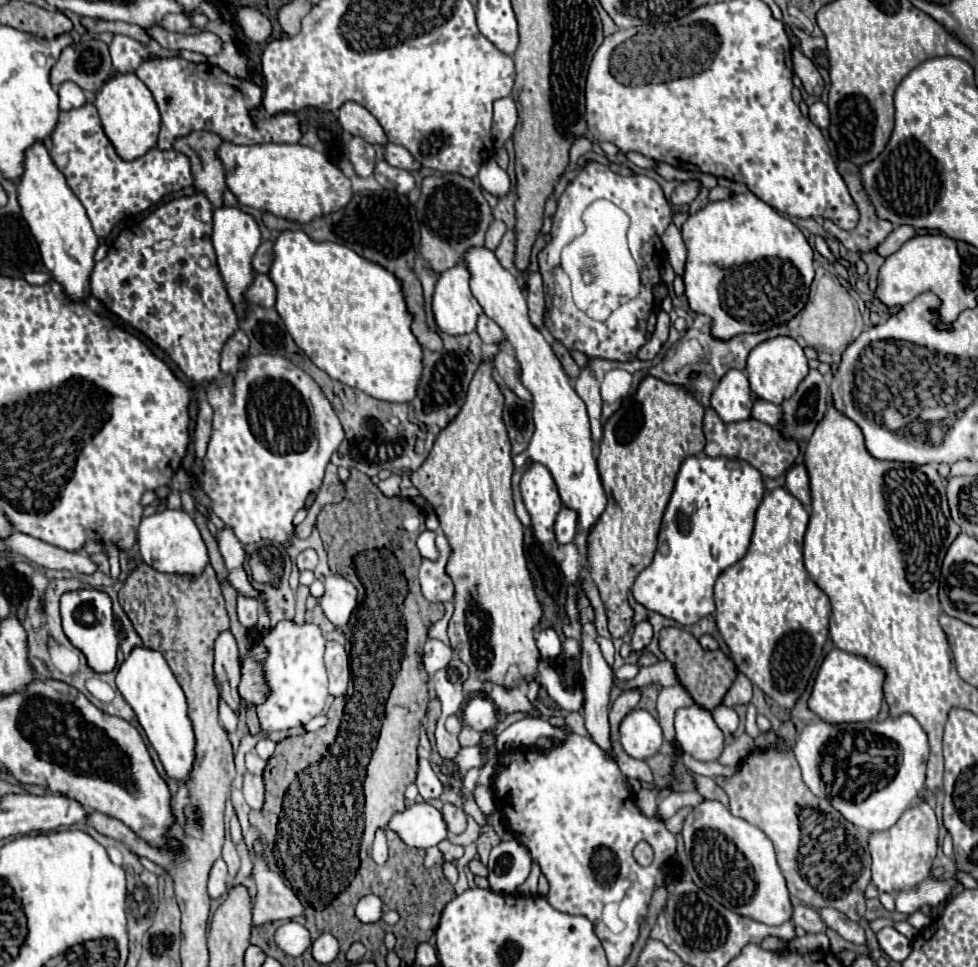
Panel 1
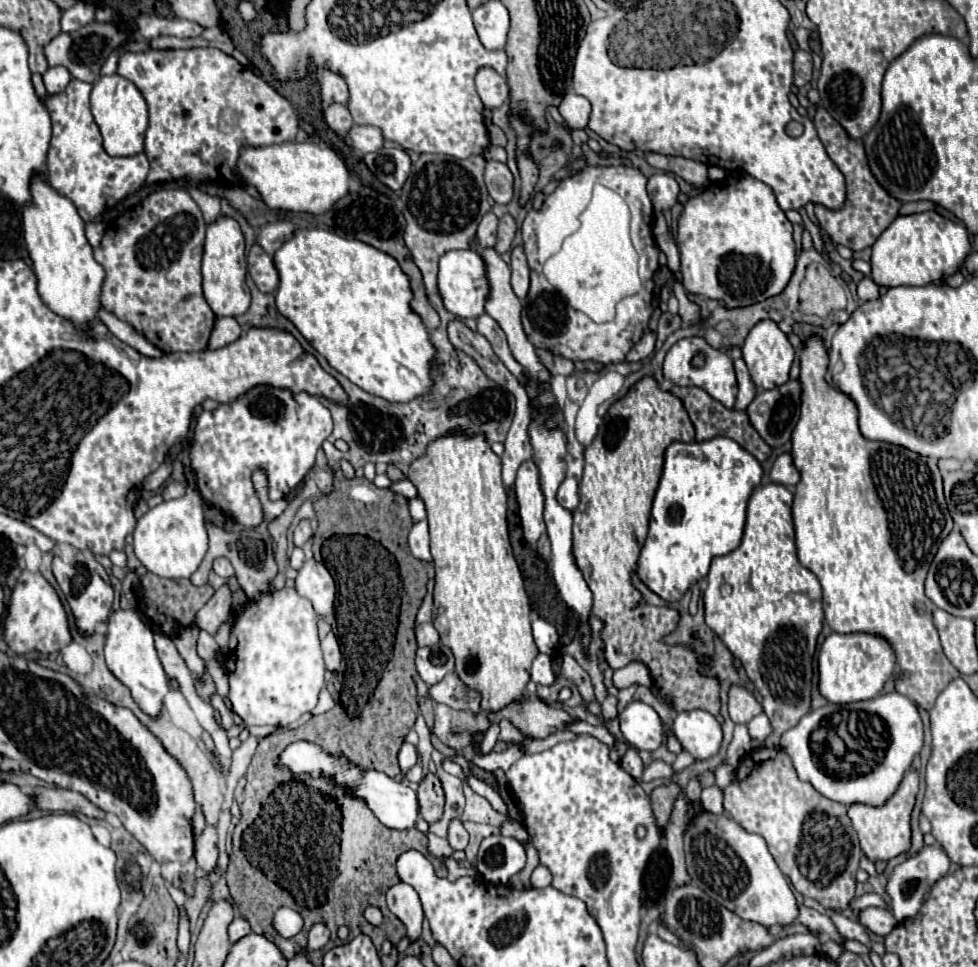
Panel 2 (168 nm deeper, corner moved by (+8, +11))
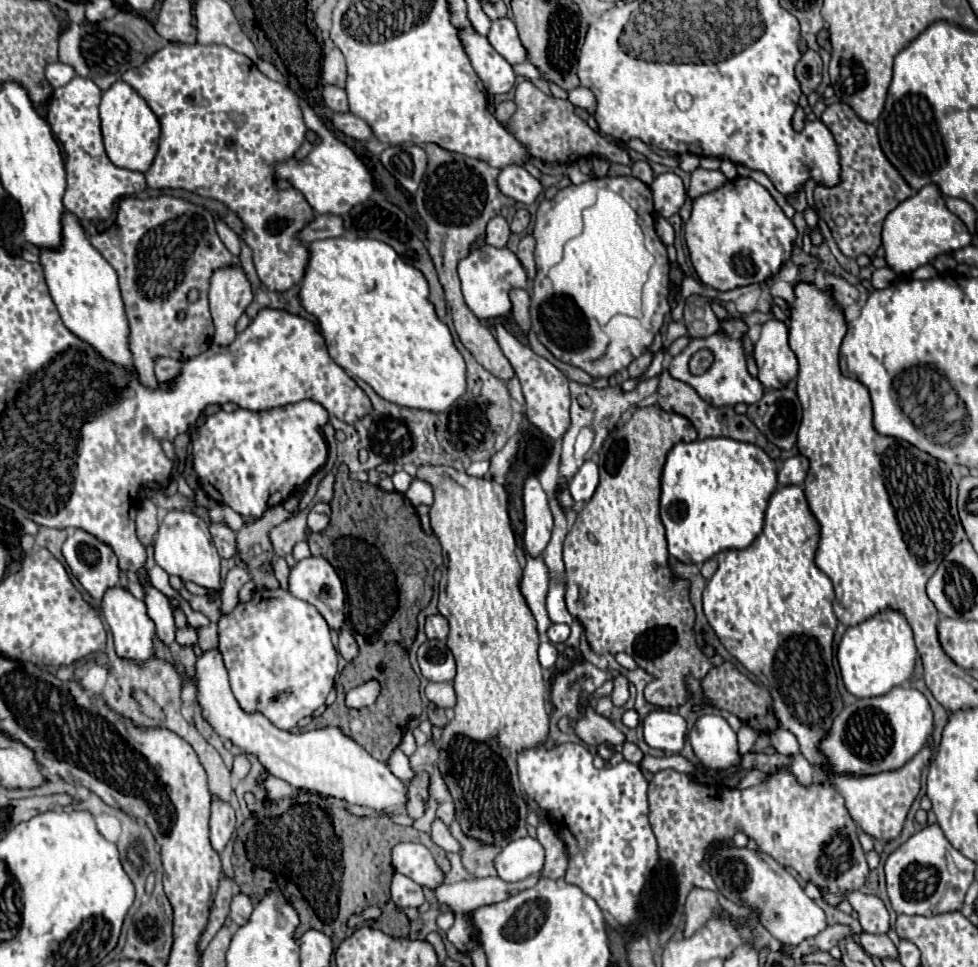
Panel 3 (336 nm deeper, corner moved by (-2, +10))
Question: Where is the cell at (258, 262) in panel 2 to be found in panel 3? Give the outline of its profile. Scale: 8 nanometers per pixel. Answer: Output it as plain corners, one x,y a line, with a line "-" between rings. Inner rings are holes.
168,44
166,48
162,48
160,52
152,54
140,68
130,68
128,72
124,72
122,76
124,82
128,82
146,102
148,106
152,108
152,112
158,116
158,122
160,122
160,128
162,128
162,134
160,134
160,142
158,142
158,154
150,166
150,170
146,172
146,182
150,188
182,188
182,190
190,190
194,194
200,194
200,196
206,196
206,198
214,198
214,200
220,200
224,202
230,210
238,212
238,216
242,218
242,222
246,224
246,232
242,234
242,238
246,240
246,244
252,248
252,254
254,254
254,266
256,266
256,272
258,272
258,278
260,282
272,290
272,292
284,292
284,290
290,290
294,284
298,284
304,276
304,268
306,268
306,260
308,260
308,250
304,244
300,244
296,240
296,232
302,230
302,226
306,222
312,220
312,208
308,206
308,202
304,200
304,196
294,190
294,188
286,188
286,190
276,190
274,188
274,168
272,164
276,160
284,160
284,158
290,158
294,156
294,152
302,146
304,138
306,138
306,124
304,124
304,118
302,118
302,108
300,108
300,98
282,82
274,82
270,78
266,78
250,58
230,50
228,46
202,46
202,44
192,44
192,46
178,46
178,44

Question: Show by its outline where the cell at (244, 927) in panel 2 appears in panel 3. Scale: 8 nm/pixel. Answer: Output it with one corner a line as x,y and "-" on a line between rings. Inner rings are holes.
236,894
232,898
232,906
230,906
230,918
238,924
238,926
244,926
248,922
248,916
252,914
252,902
246,894

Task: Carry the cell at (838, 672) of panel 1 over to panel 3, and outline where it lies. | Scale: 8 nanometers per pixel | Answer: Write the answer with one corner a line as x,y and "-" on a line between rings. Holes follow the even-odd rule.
896,610
880,612
866,622
852,626
844,632
838,644
838,666
842,674
842,682
850,694
856,698
872,698
888,694
892,688
902,686
910,680
914,662
916,662
916,646
912,638
912,628
904,620
904,616

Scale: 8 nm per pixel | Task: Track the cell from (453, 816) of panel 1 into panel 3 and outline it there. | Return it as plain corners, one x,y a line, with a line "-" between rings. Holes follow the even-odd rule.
418,772
408,786
408,816
420,818
424,814
426,800
430,798
430,776
428,772

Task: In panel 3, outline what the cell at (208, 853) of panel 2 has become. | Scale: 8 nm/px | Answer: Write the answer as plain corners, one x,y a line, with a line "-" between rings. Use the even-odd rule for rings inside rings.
212,800
212,816
210,816
210,842
212,848
222,854
230,836
234,834
234,810
226,802

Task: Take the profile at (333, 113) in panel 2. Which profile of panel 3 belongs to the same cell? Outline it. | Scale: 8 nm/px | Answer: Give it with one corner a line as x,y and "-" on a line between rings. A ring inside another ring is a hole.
324,86
322,98
324,98
324,104
332,112
350,112
348,110
348,98
346,98
346,92
342,88
338,88
338,86

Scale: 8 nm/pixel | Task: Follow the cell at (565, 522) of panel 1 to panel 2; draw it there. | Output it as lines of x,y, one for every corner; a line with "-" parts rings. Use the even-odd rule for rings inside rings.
568,475
558,489
558,501
566,507
566,509
576,509
578,507
578,477

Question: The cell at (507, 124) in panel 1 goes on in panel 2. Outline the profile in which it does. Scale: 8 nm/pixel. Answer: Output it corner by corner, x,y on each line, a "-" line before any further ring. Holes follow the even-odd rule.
480,67
476,73
476,91
488,109
500,107
510,93
506,77
498,75
492,67

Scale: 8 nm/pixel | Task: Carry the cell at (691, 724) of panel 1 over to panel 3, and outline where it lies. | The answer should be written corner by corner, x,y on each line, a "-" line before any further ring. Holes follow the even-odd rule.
702,714
690,730
690,744
708,768
728,768
738,762
736,732
722,716

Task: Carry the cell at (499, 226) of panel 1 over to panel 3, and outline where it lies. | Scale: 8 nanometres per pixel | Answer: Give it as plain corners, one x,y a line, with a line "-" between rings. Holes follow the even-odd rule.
496,216
488,222
488,228
486,228
486,242
494,248
504,248
506,242
508,242
508,236
510,236
510,228
508,228
508,222
502,218
502,216

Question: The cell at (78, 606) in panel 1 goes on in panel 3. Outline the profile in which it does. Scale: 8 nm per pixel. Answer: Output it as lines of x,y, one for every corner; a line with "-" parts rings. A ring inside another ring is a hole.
72,530
62,546
62,554
72,576
96,602
102,602
108,588
120,584
120,568
114,552
92,534

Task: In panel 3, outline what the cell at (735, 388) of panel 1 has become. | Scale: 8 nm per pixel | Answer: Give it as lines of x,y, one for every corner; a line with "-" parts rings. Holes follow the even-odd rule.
734,318
728,322
722,322
722,328
724,328
722,334
714,334
708,338
692,338
690,344
678,356
672,358
668,372
672,378
690,384
706,402
714,406
736,406
738,402
756,404
764,394
764,386
756,378
752,378
746,370
746,356
742,348
742,334
746,332
746,324
740,318
-
698,348
710,348
714,352
714,364
710,366
710,370
706,370
706,374
692,376
688,370
688,362

